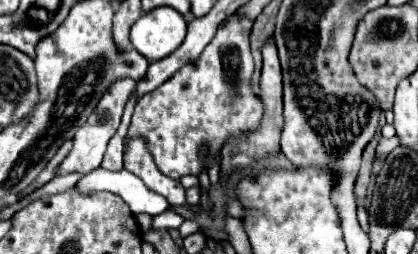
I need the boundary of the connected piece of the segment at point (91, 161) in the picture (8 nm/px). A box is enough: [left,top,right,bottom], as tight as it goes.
[56,80,136,176]

